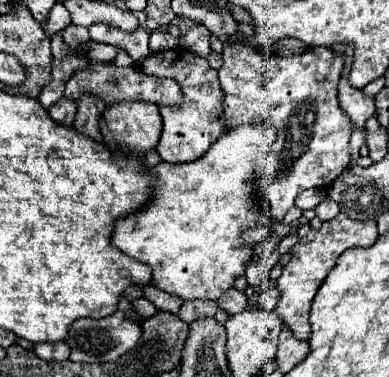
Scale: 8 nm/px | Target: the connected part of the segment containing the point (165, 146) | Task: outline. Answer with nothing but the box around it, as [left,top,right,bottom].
[140,49,226,163]

